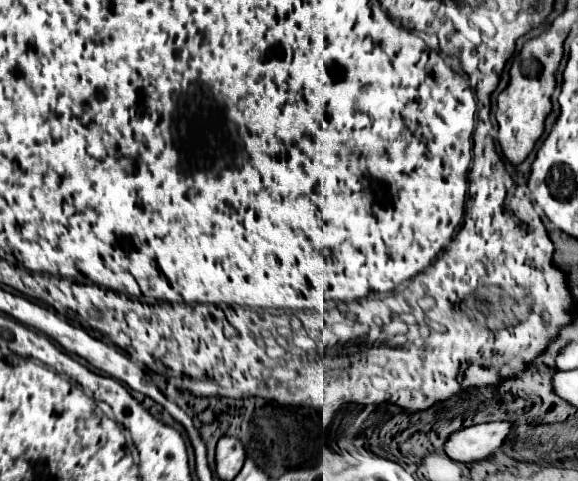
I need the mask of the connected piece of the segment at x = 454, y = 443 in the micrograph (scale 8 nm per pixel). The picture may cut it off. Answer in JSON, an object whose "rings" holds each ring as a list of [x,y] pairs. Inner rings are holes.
{"rings":[[[480,423],[454,431],[446,443],[444,453],[462,463],[486,459],[498,449],[510,431],[510,423]]]}

